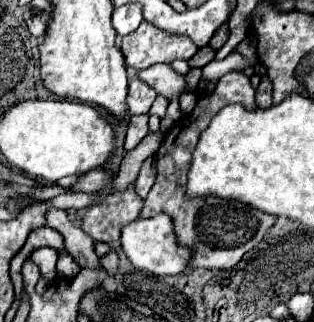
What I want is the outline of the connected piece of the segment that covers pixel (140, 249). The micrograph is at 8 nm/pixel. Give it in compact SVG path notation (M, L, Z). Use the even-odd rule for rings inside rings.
M158 214L152 216L148 220L134 220L128 226L122 228L122 250L128 256L128 260L134 264L134 268L144 270L148 274L154 276L176 276L176 274L184 274L190 266L190 258L192 258L192 250L188 246L180 246L174 234L174 222L170 216L166 214Z

